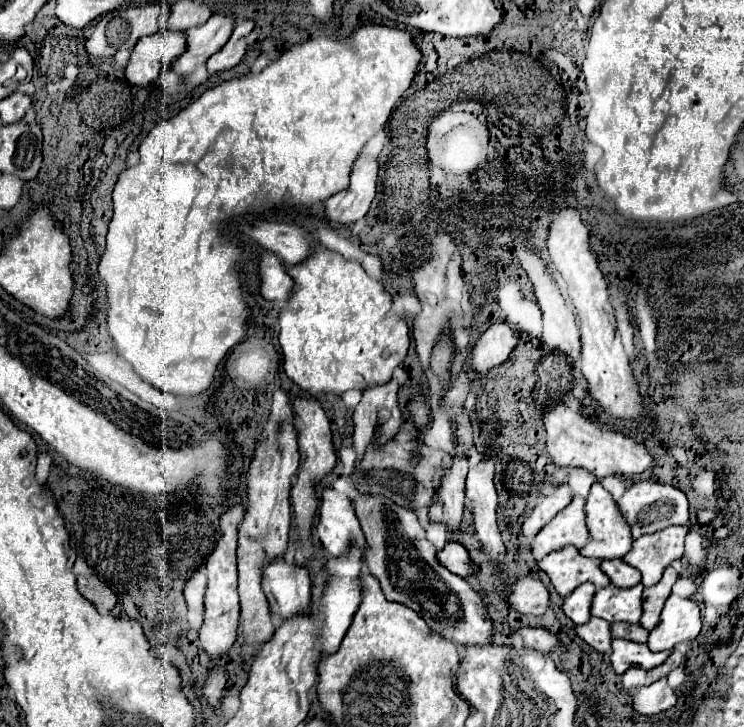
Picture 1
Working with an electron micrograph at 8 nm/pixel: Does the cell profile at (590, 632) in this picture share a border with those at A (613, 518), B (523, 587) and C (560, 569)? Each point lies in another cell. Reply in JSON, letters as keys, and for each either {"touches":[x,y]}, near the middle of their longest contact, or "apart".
{"A":"apart","B":"apart","C":"apart"}

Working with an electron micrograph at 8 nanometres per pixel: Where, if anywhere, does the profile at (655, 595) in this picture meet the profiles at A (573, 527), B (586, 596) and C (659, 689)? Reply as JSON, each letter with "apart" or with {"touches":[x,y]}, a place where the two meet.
{"A":"apart","B":"apart","C":"apart"}

